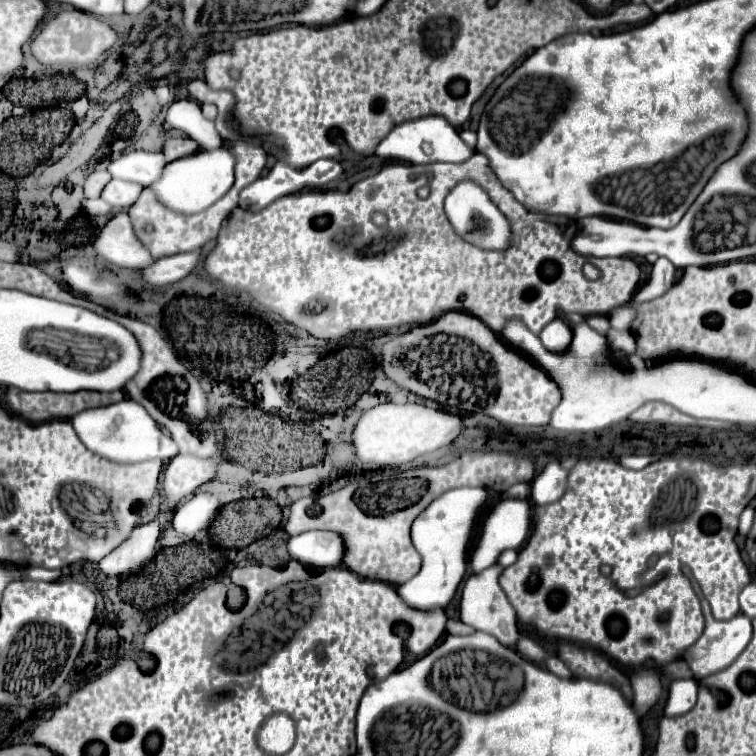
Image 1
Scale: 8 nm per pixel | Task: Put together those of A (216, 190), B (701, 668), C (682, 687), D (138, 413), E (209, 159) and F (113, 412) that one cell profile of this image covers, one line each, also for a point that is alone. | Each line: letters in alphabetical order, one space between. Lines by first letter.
A E
B
C
D F

